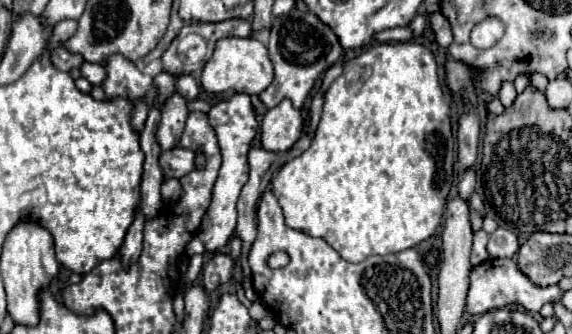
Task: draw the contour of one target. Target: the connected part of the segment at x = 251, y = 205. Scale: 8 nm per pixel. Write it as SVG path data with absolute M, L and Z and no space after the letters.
M306 118L304 122L304 134L302 138L288 150L288 152L266 152L264 148L250 148L248 152L248 166L250 166L250 178L248 182L244 184L242 192L240 192L240 198L238 198L238 224L236 224L236 234L242 238L242 268L244 268L244 274L250 274L250 268L246 264L246 254L254 242L254 236L256 236L256 210L258 210L258 200L260 196L264 194L266 186L270 184L270 178L272 174L282 166L286 164L288 160L296 158L298 154L302 154L308 146L310 146L312 138L310 138L310 118Z

